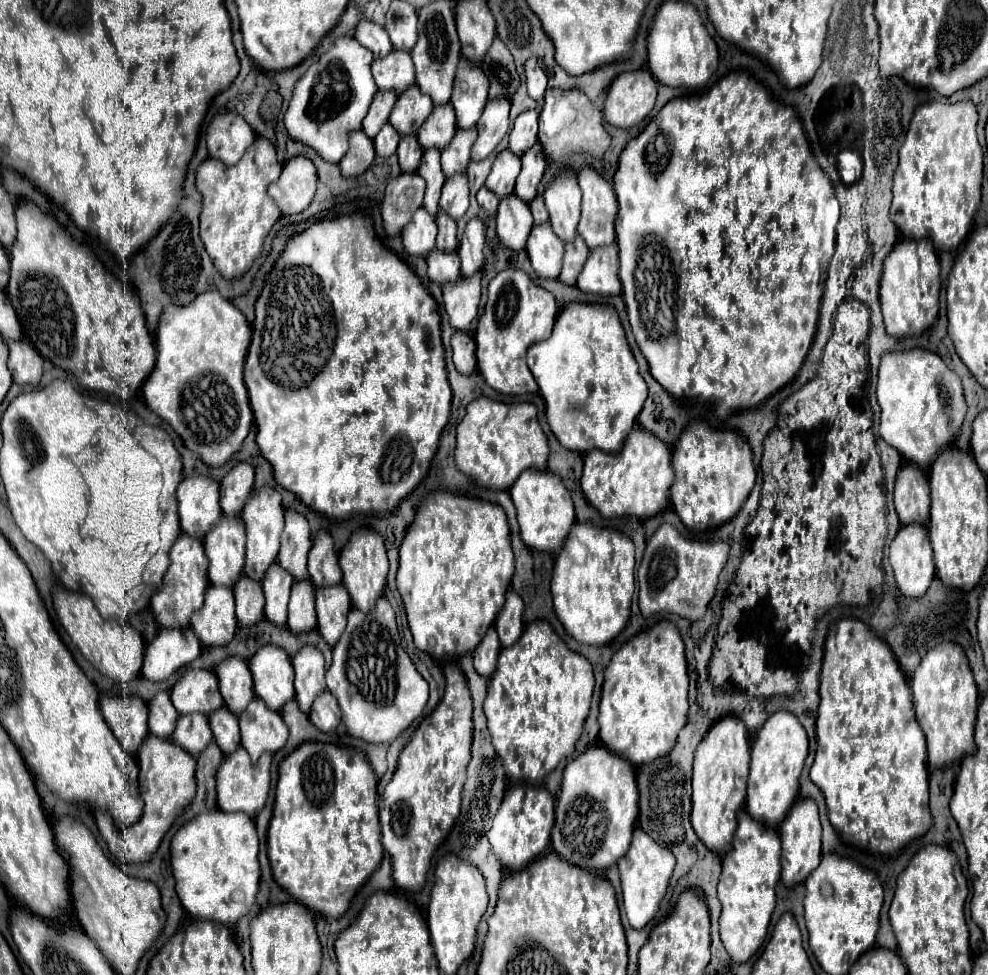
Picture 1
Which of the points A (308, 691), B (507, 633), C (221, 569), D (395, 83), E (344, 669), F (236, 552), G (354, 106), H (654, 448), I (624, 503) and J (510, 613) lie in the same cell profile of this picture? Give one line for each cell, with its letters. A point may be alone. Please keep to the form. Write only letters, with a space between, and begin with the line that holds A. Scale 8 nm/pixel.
A
B J
C F
D
E
G
H I

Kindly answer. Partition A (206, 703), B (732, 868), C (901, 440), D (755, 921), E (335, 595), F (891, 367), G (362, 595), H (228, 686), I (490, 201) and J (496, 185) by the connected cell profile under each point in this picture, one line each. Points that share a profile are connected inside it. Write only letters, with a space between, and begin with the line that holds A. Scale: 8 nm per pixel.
A
B D
C F
E
G
H
I
J

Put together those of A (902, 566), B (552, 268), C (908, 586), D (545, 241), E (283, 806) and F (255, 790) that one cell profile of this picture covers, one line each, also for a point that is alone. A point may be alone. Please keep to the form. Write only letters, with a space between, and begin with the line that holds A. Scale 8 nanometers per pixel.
A C
B D
E
F

